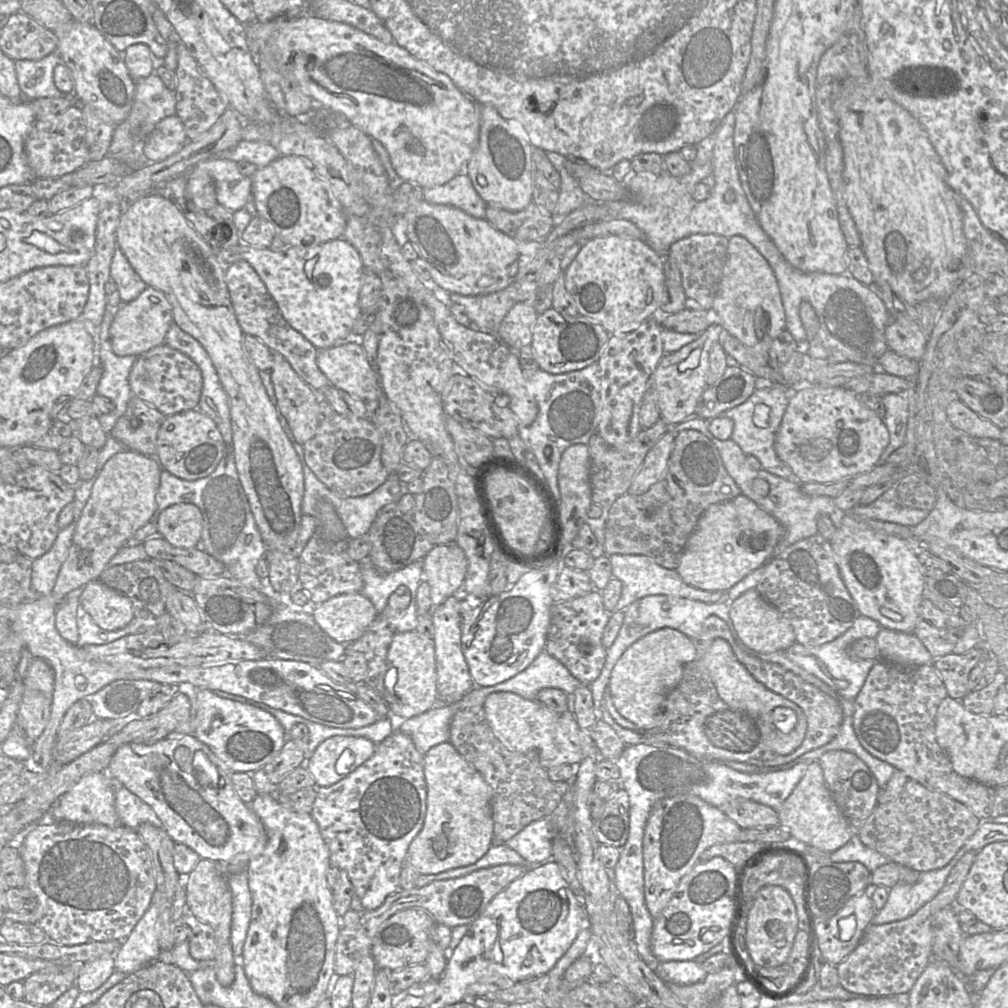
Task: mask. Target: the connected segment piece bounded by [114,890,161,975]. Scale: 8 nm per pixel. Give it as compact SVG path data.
M155 890L149 908L114 955L116 971L129 975L158 960L161 952L159 917L160 907Z

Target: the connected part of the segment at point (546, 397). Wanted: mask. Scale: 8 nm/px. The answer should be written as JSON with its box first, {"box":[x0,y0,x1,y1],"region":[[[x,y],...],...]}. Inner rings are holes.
{"box":[519,362,602,499],"region":[[[597,362],[576,371],[551,374],[538,368],[524,372],[525,387],[534,398],[538,415],[528,427],[519,426],[519,436],[534,454],[543,480],[554,499],[560,499],[558,487],[558,469],[563,452],[574,444],[587,444],[591,436],[598,433],[602,382]],[[551,447],[551,454],[546,456],[544,448]]]}

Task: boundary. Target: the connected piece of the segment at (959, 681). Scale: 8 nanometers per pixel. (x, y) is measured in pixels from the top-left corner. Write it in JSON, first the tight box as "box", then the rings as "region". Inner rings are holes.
{"box":[933,647,982,700],"region":[[[974,647],[964,654],[947,654],[933,659],[949,698],[962,700],[969,691],[969,674],[982,658],[982,651]]]}

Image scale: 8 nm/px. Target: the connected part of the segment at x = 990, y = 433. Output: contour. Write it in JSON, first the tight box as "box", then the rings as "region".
{"box":[946,399,1001,440],"region":[[[959,399],[952,401],[946,408],[951,424],[973,438],[991,438],[999,440],[1001,431],[990,420],[979,416]]]}

